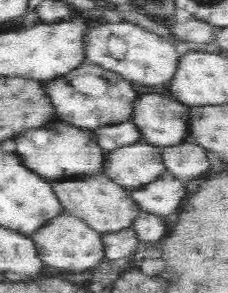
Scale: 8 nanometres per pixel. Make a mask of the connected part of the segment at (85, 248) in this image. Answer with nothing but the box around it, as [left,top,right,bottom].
[28,213,106,272]

